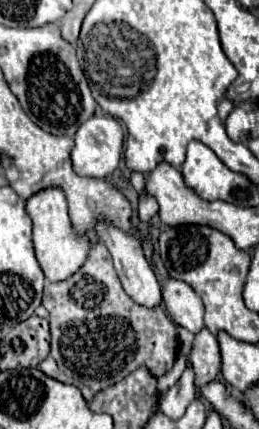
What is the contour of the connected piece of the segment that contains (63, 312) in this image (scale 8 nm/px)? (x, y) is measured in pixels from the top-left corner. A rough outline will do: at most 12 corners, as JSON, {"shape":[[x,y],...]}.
{"shape":[[102,242],[46,282],[40,370],[86,402],[178,352],[160,306],[132,302]]}

